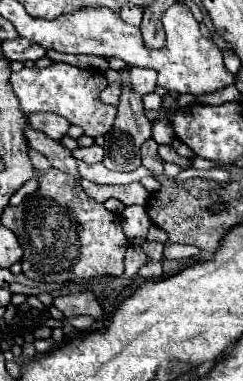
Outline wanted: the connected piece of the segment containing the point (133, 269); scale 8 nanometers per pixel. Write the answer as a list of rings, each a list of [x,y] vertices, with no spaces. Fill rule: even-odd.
[[[130,245],[125,254],[125,272],[121,274],[121,278],[133,278],[143,264],[147,264],[147,256],[143,254],[142,248]]]

